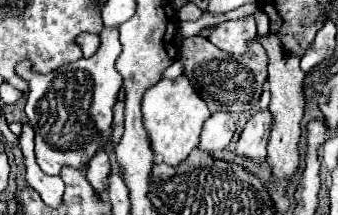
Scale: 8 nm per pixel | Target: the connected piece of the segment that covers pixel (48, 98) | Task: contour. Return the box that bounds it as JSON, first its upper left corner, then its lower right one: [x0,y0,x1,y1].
[17,27,123,175]

